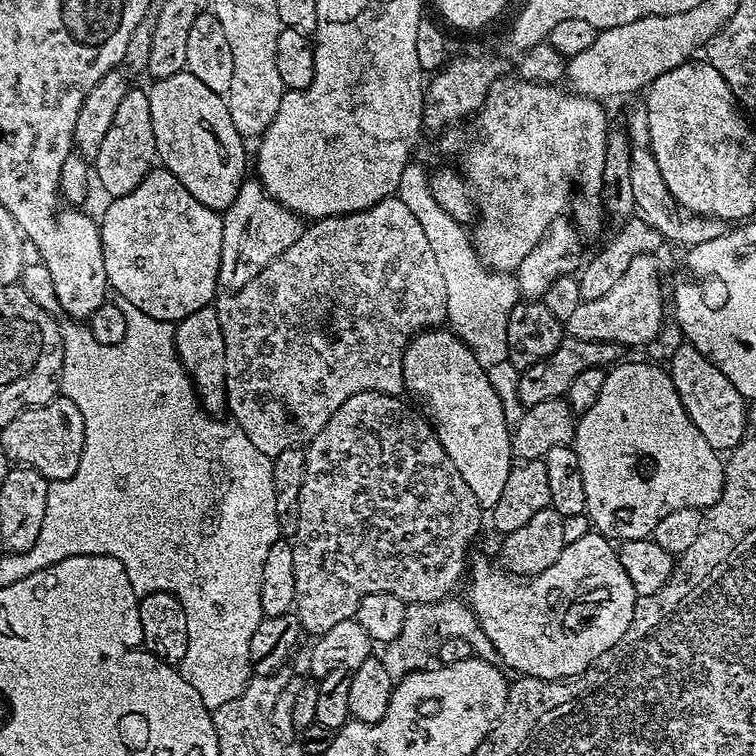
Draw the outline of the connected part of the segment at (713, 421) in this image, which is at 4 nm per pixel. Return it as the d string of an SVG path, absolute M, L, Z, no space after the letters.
M684 342L678 350L674 350L672 359L667 361L666 371L672 377L674 390L678 390L678 398L682 398L686 414L690 414L690 422L698 426L702 438L710 442L714 451L728 454L744 441L750 427L749 405L744 396L734 390L730 378L726 378L726 374L714 366L714 362L706 359L692 344Z

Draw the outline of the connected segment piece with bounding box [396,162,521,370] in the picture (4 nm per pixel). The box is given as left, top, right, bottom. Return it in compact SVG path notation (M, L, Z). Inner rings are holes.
M419 162L408 164L406 170L402 170L402 182L398 182L396 190L400 200L410 206L414 218L418 218L422 230L426 230L426 238L430 238L430 250L434 250L434 258L438 258L442 278L446 281L447 323L452 324L451 331L457 341L471 352L472 359L478 361L481 369L503 365L508 358L506 322L510 322L510 310L514 310L521 299L515 275L495 272L480 261L469 229L450 218L450 214L434 202L434 194L430 194L428 185L428 172Z

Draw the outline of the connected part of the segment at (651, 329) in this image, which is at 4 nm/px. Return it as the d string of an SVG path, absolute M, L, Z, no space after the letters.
M649 254L634 258L630 266L607 294L594 301L580 303L572 312L570 320L562 324L567 335L582 338L582 342L606 342L607 344L644 344L651 345L652 341L660 335L661 328L665 327L664 308L666 312L666 288L660 285L660 268L656 265L657 257Z

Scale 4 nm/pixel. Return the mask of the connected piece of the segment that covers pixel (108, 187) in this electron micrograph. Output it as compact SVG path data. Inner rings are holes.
M129 87L126 98L122 98L114 114L114 122L110 122L110 130L106 130L106 138L102 138L102 147L98 149L94 161L95 183L96 180L100 183L105 197L125 196L148 177L157 160L154 122L150 122L150 98L143 87Z

